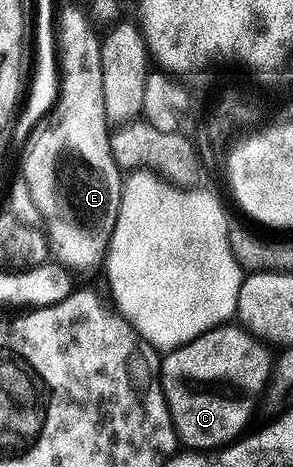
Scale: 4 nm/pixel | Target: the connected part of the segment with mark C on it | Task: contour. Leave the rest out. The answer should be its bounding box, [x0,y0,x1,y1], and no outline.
[161,322,273,450]

